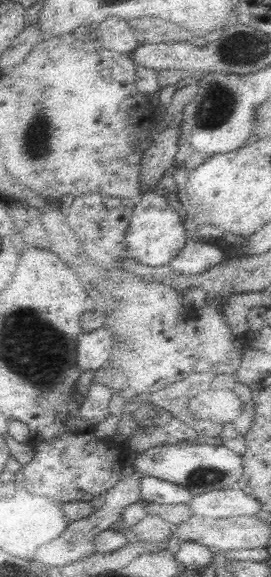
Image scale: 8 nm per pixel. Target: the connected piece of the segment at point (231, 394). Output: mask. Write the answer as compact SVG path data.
M212 388L208 393L202 393L192 399L190 411L200 419L214 419L220 423L230 424L244 409L244 402L238 398L232 388Z

